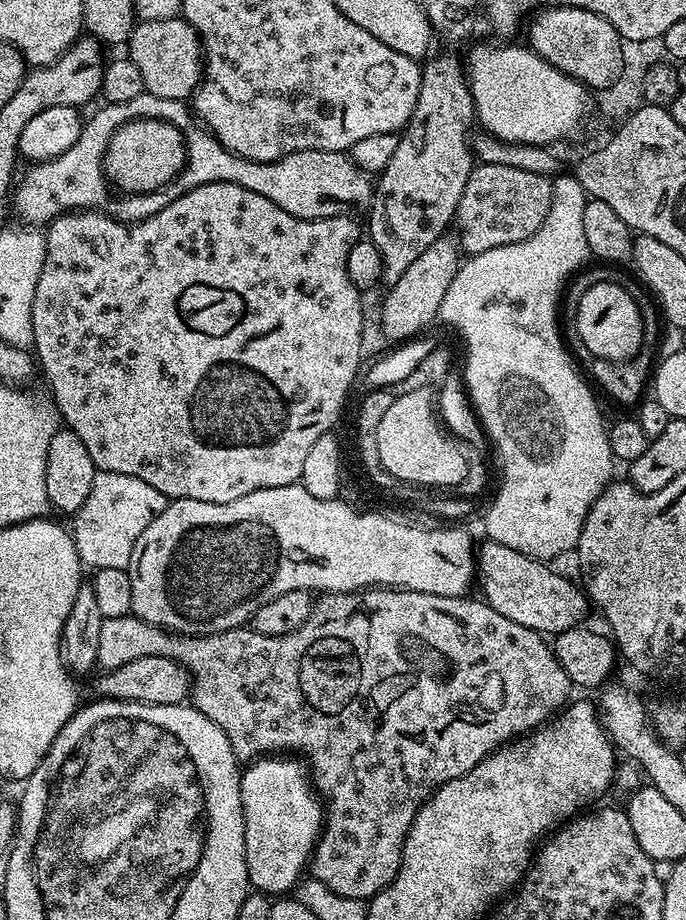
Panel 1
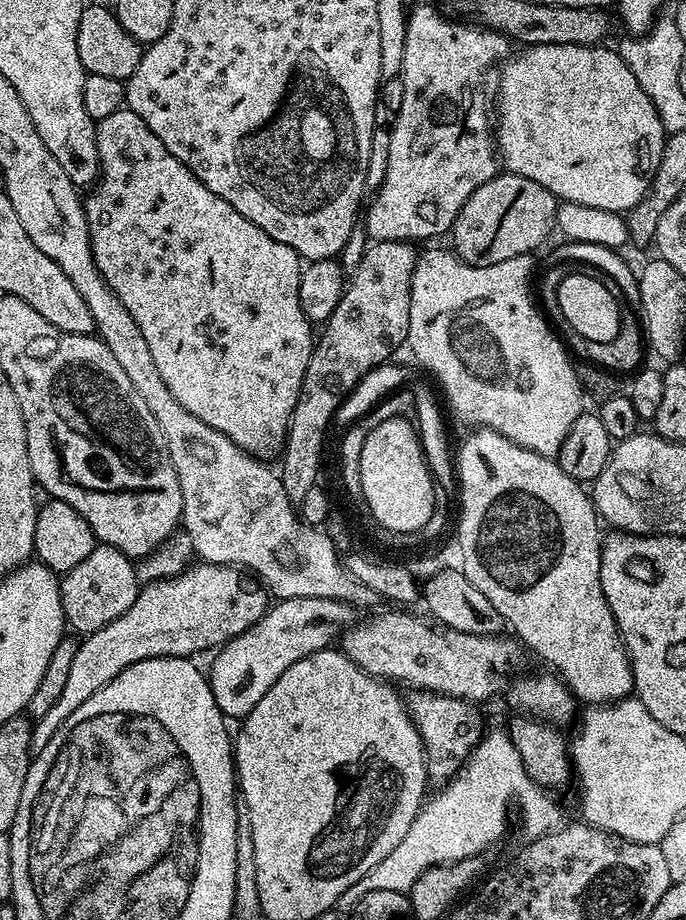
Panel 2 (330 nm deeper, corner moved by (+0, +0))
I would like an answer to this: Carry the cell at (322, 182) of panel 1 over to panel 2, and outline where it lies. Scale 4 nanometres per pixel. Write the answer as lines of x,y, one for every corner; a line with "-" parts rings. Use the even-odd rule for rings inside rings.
420,4
414,7
408,14
408,25
406,26
406,58
402,58
402,70
400,71
400,81
404,83
404,93
402,94
402,110
396,116
396,121
392,124
392,137
390,138
390,150
388,151
388,161
386,162
386,178
382,178
380,187
375,189
372,206
363,213
362,222
368,234
369,241
377,240
432,240
435,236
451,233
452,223
458,218
458,210
482,186
482,182
490,182
498,174
498,153
494,143
494,120
490,115
490,92
484,89
484,79
488,76
488,71
495,69
497,65
509,59
508,44
509,37
503,36
501,32
494,32
490,28
482,28
471,22
461,22
445,14
439,7
432,4

